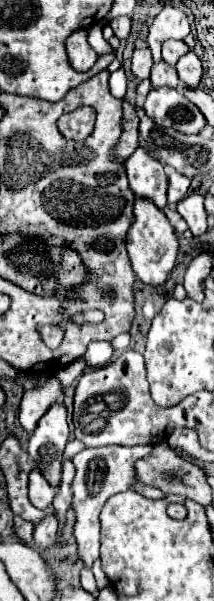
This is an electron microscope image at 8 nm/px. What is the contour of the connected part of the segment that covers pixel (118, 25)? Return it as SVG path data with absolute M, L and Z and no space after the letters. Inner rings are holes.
M115 16L109 20L109 26L113 29L114 35L119 40L125 40L131 34L131 26L133 26L133 18L131 16Z

